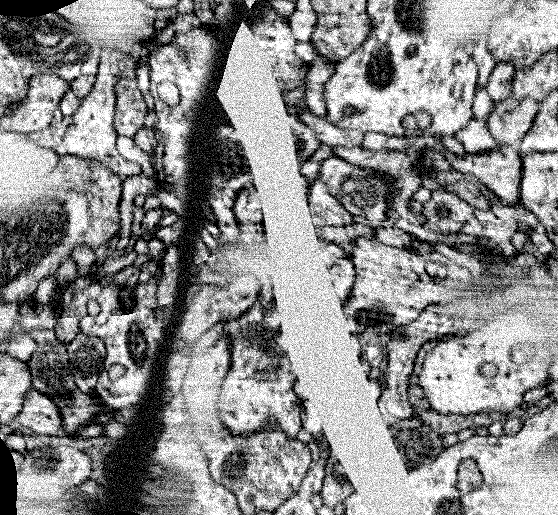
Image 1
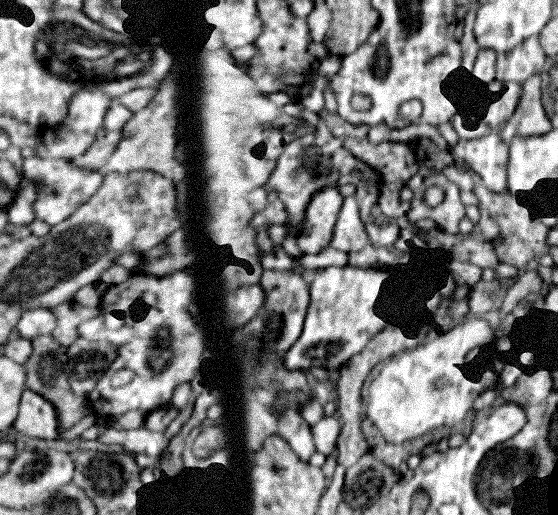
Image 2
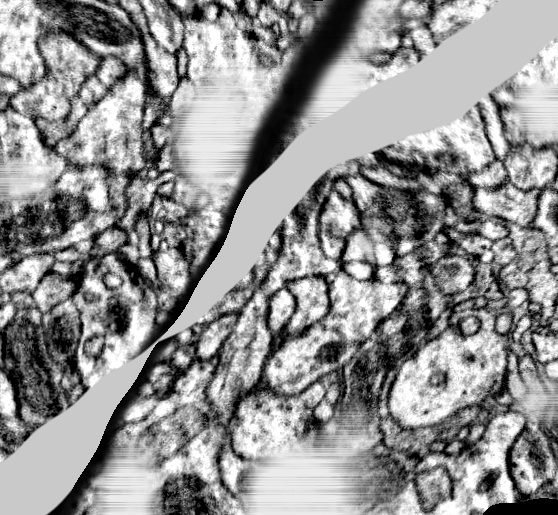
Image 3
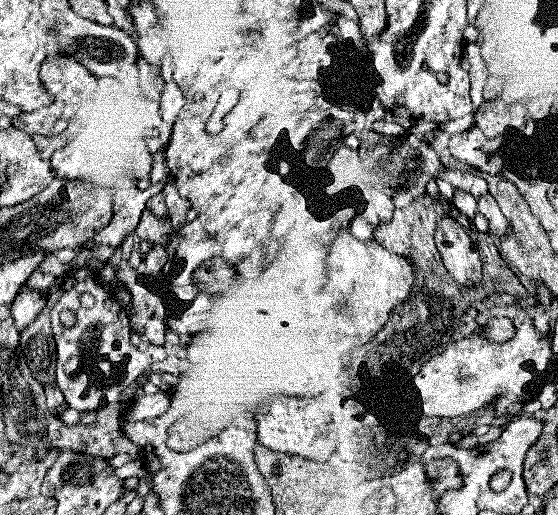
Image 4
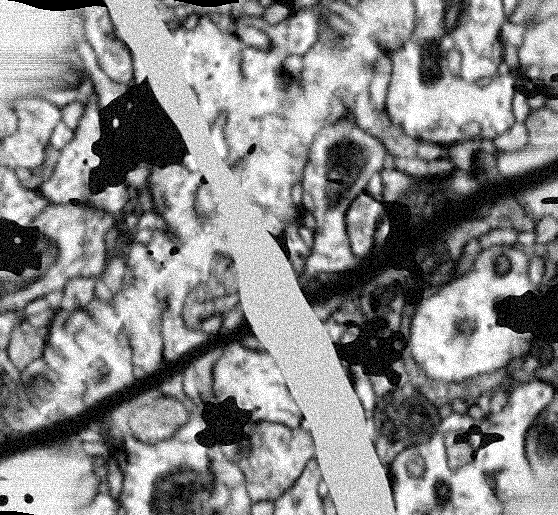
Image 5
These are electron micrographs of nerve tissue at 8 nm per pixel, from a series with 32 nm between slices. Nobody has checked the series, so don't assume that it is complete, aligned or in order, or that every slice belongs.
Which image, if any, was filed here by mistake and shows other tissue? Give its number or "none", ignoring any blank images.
none

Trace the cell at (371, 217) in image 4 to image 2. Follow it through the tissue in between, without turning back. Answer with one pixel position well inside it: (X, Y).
(349, 237)

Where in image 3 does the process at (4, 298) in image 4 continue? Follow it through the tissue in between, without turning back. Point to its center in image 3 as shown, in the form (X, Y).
(23, 278)

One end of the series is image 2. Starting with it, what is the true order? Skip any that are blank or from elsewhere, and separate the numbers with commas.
2, 1, 5, 3, 4

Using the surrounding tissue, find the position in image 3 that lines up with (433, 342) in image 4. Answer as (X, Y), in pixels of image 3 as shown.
(407, 345)

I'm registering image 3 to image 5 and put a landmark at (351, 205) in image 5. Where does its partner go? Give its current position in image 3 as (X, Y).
(321, 208)

